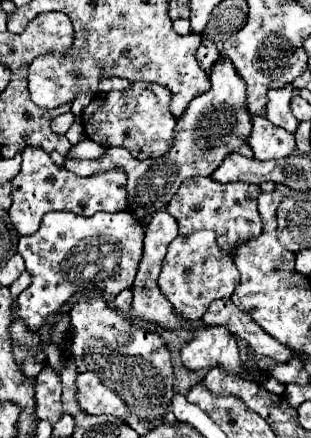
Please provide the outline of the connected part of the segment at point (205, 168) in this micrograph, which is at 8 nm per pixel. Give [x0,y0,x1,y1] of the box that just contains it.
[64,59,252,223]

